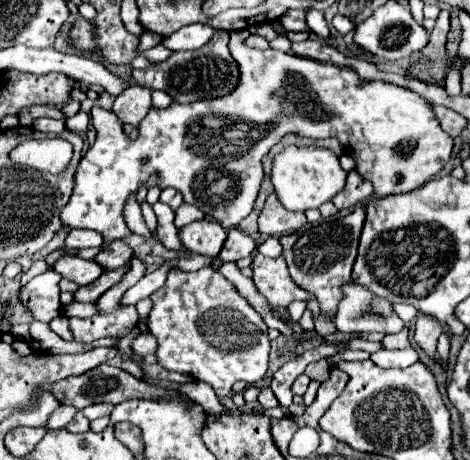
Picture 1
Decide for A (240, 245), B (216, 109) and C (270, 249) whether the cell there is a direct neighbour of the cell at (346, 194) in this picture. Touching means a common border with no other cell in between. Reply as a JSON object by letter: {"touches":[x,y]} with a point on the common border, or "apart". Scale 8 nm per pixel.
{"A":"apart","B":{"touches":[365,179]},"C":"apart"}

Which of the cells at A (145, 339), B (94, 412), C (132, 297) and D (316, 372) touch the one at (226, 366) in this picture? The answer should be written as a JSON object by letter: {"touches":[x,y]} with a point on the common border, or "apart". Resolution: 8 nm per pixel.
{"A":{"touches":[156,341]},"B":"apart","C":{"touches":[164,280]},"D":"apart"}

